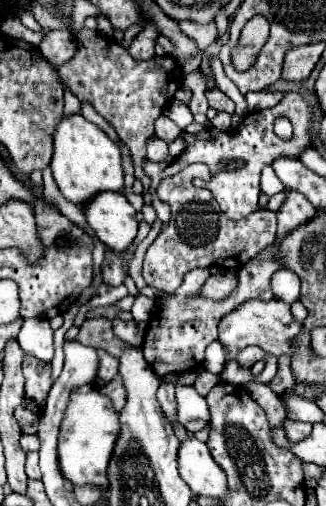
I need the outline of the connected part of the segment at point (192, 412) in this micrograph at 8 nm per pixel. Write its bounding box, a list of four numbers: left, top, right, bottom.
[157,374,209,422]

